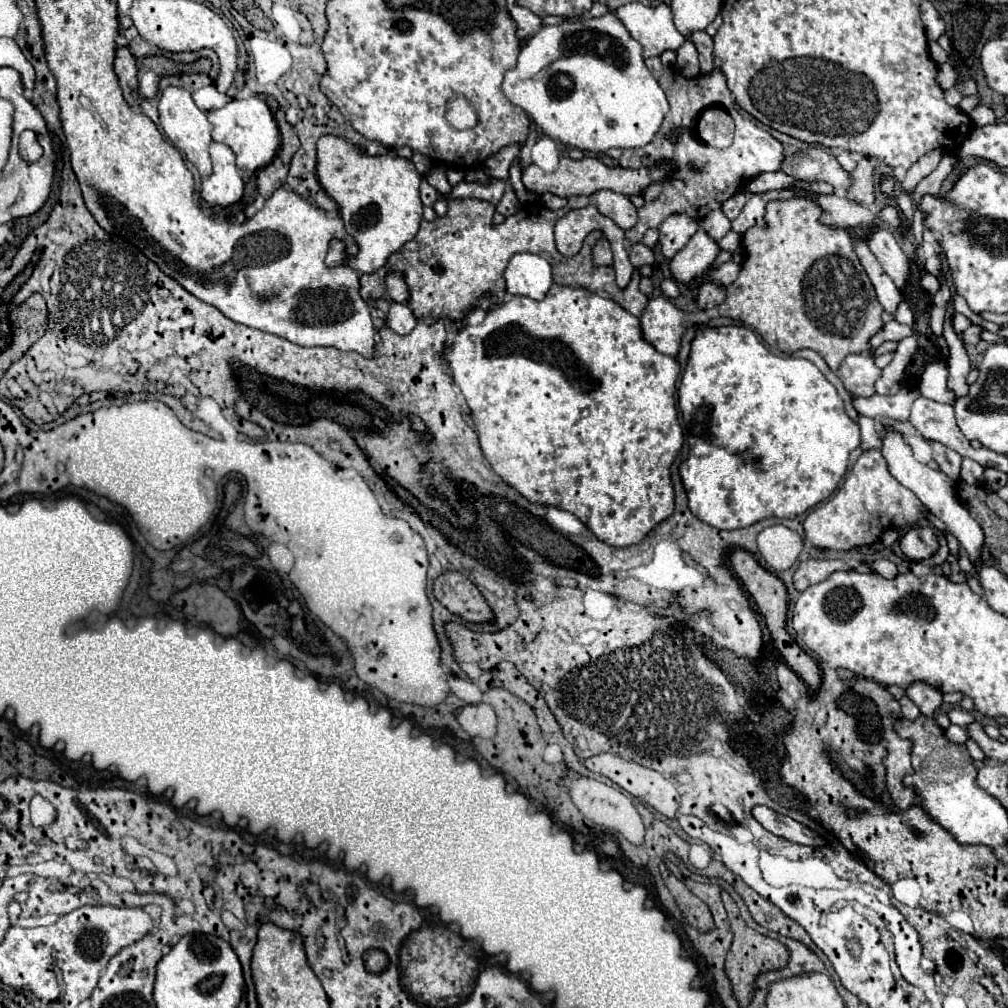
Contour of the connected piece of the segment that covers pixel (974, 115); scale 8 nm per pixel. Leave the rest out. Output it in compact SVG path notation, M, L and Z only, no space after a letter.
M977 106L977 108L969 114L969 118L971 118L971 122L973 122L975 126L983 126L983 124L993 124L993 122L995 122L995 114L993 114L993 110L987 108L987 106Z

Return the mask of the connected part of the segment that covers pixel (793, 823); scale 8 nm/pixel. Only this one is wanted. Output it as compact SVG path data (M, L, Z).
M755 806L751 810L753 818L771 834L785 838L789 842L797 842L797 844L805 844L805 846L813 846L813 848L823 848L823 846L831 846L829 840L825 840L823 836L819 836L817 832L809 830L807 826L799 824L797 820L783 816L767 806Z

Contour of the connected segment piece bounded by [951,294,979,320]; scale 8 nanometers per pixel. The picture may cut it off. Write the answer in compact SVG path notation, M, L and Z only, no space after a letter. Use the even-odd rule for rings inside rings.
M955 294L953 296L953 302L951 302L951 308L955 310L955 312L959 312L959 314L965 314L969 320L975 320L979 314L975 314L969 306L967 306L967 302L965 302L965 298L963 296L959 296L959 294Z

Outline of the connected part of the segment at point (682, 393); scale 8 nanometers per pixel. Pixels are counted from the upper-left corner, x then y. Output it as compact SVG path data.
M699 326L695 330L695 338L691 342L691 352L687 360L687 368L683 372L681 384L679 384L679 408L685 422L685 436L689 442L689 456L679 466L679 476L683 482L683 488L687 492L689 508L691 512L705 524L721 530L735 530L735 528L747 528L763 518L775 516L775 518L795 518L809 508L817 506L825 498L833 494L839 480L845 476L847 460L851 450L855 450L861 442L859 426L845 414L843 400L837 394L835 386L827 382L827 378L809 362L803 358L793 358L792 355L771 351L764 343L761 343L757 334L747 326Z

